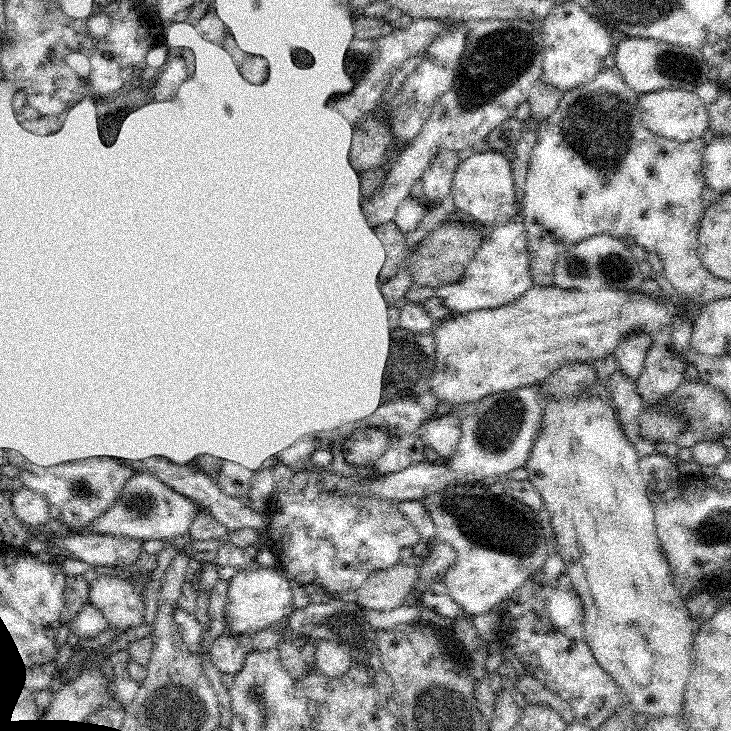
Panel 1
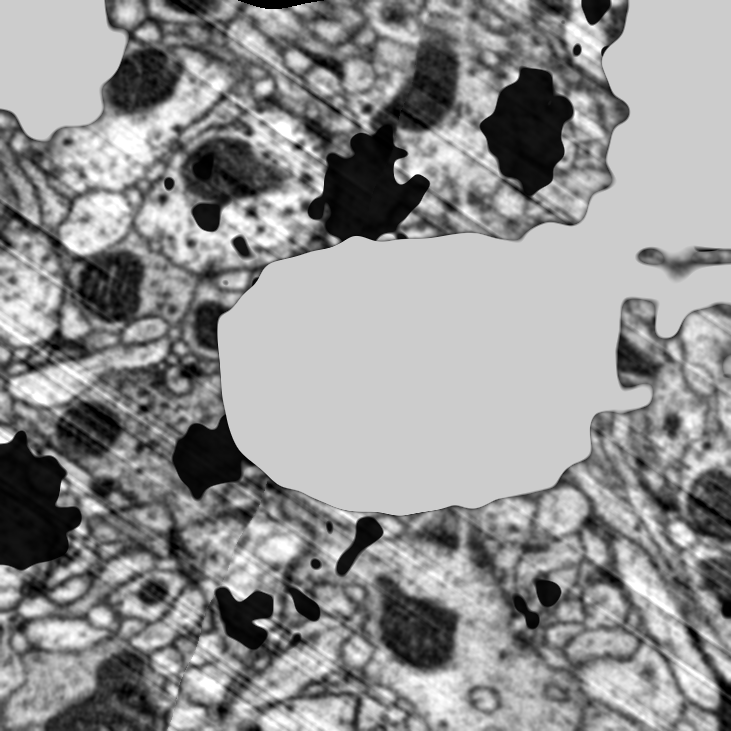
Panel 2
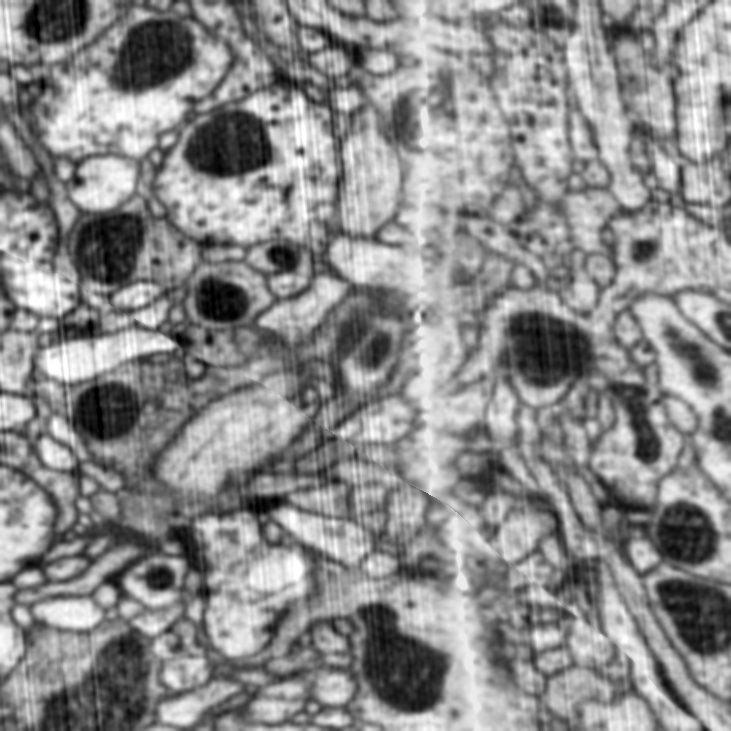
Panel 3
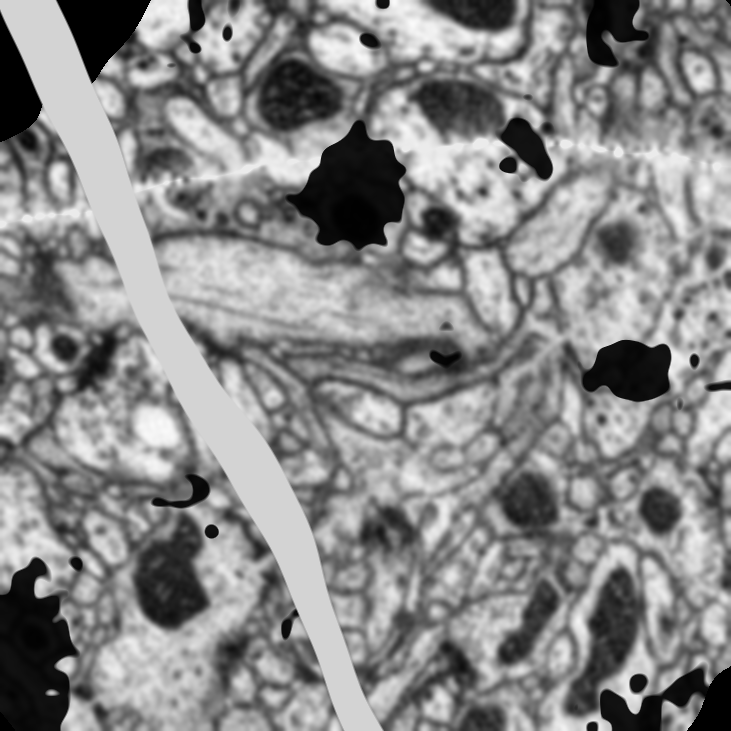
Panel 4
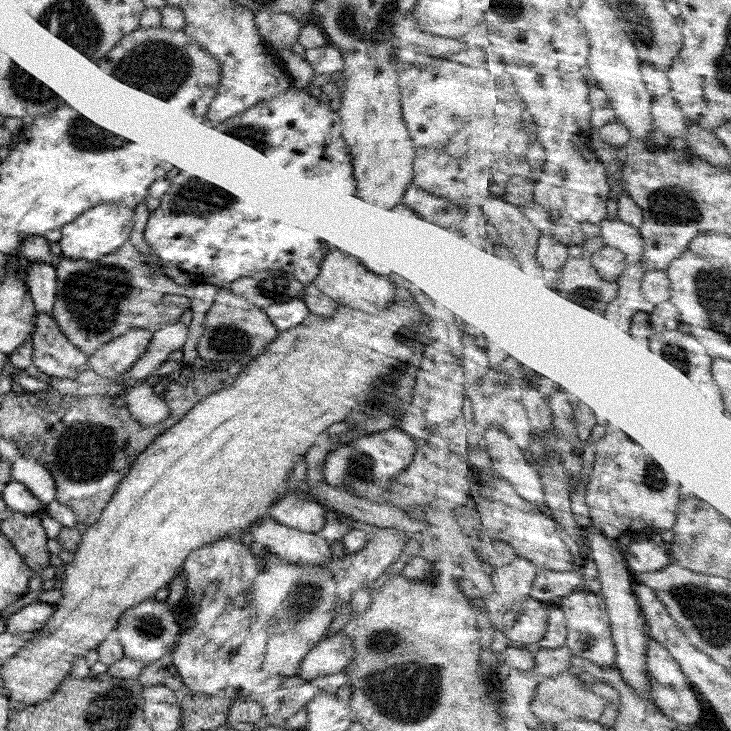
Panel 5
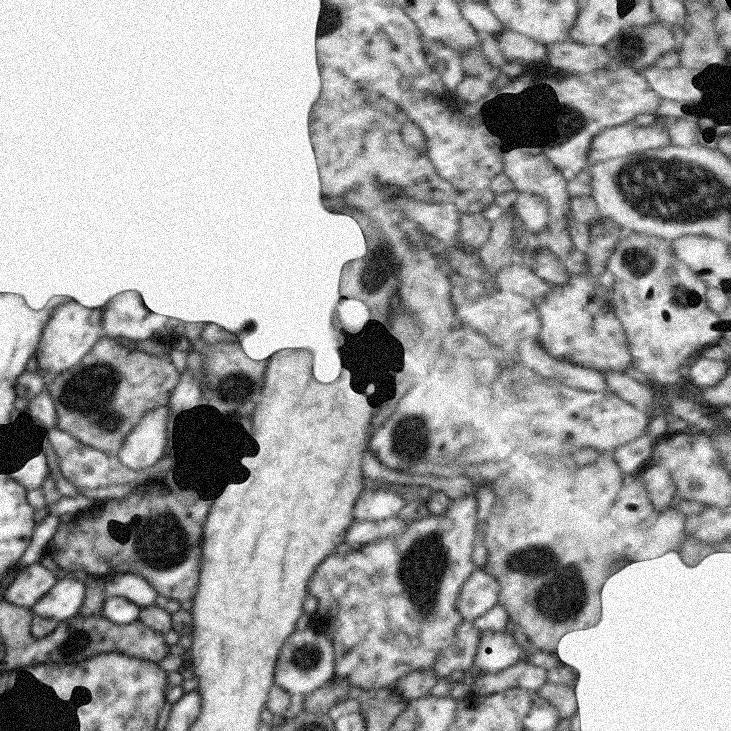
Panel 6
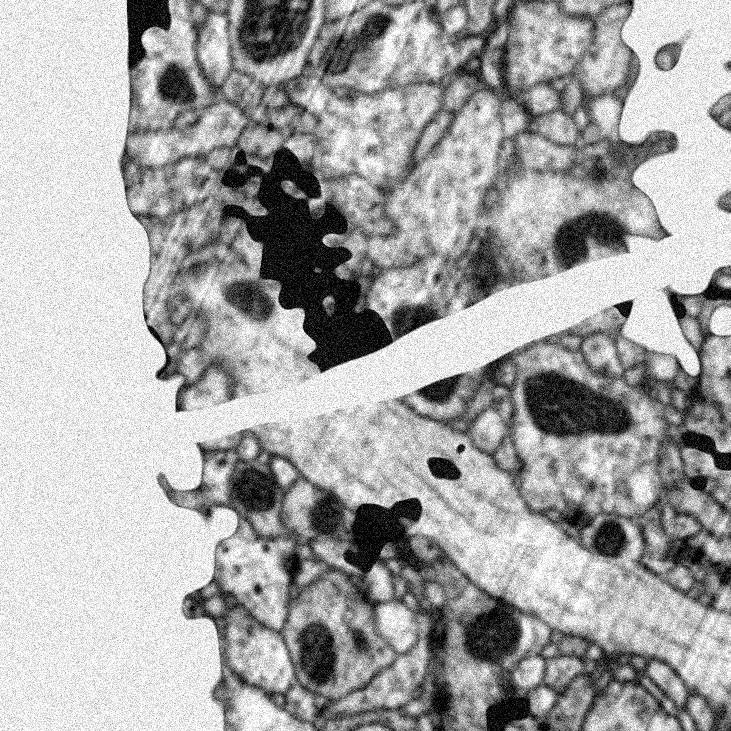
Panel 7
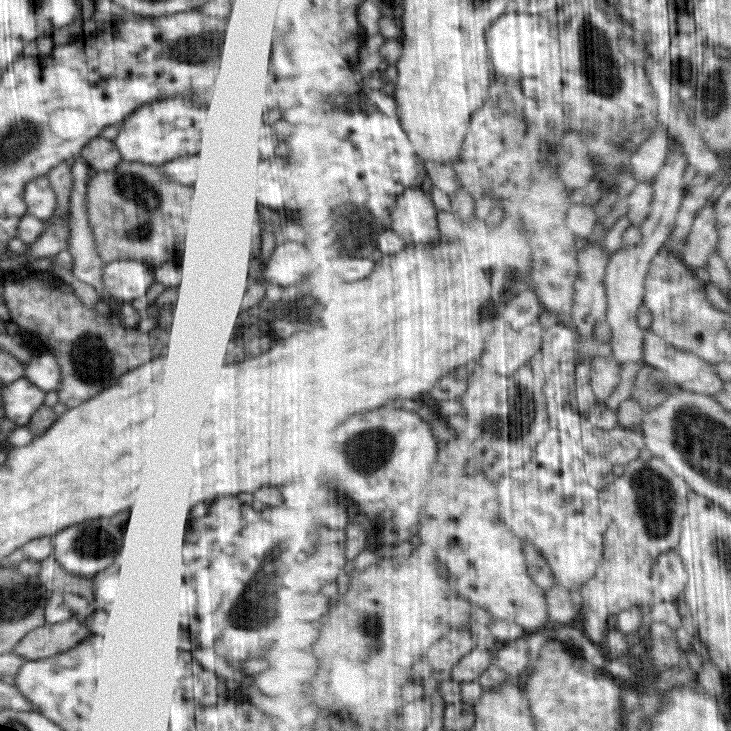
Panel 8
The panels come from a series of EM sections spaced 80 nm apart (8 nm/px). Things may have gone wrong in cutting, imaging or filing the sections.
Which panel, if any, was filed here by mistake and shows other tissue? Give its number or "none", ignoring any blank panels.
1

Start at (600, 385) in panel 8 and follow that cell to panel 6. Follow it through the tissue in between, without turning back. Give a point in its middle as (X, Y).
(531, 208)

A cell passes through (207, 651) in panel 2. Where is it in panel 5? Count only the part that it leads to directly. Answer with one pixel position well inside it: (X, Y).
(164, 719)

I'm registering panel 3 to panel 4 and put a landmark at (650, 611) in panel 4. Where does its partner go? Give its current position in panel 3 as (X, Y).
(714, 328)

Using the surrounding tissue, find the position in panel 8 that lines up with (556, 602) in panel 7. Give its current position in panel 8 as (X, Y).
(88, 428)

